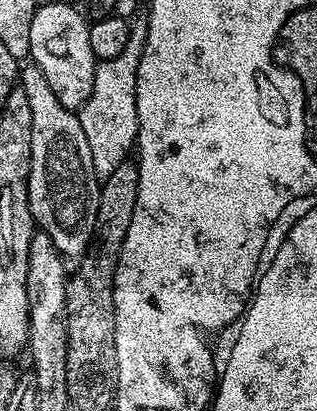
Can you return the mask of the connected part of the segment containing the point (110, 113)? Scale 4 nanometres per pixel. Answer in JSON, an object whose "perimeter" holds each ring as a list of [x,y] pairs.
{"perimeter":[[[146,18],[133,19],[128,44],[120,56],[112,60],[98,62],[94,67],[92,92],[82,109],[77,111],[80,128],[88,140],[88,149],[92,151],[92,168],[100,180],[105,180],[120,168],[122,162],[131,157],[138,140],[138,113],[136,112],[136,72],[140,68],[142,45],[146,42]]]}

